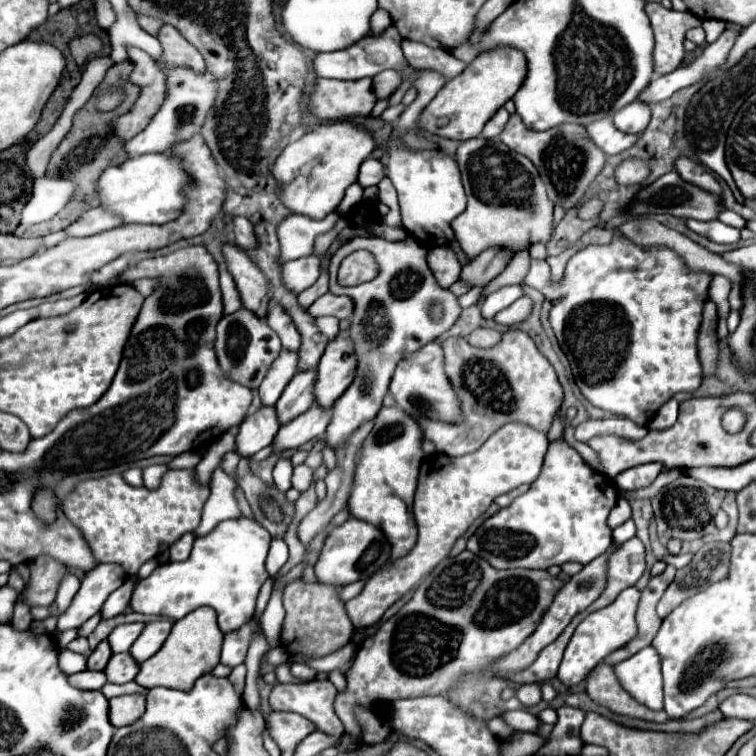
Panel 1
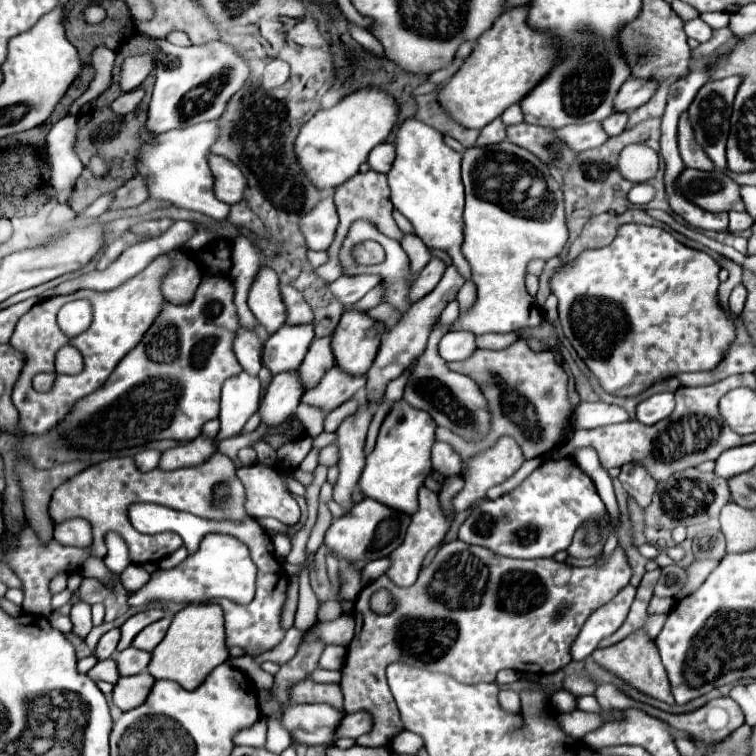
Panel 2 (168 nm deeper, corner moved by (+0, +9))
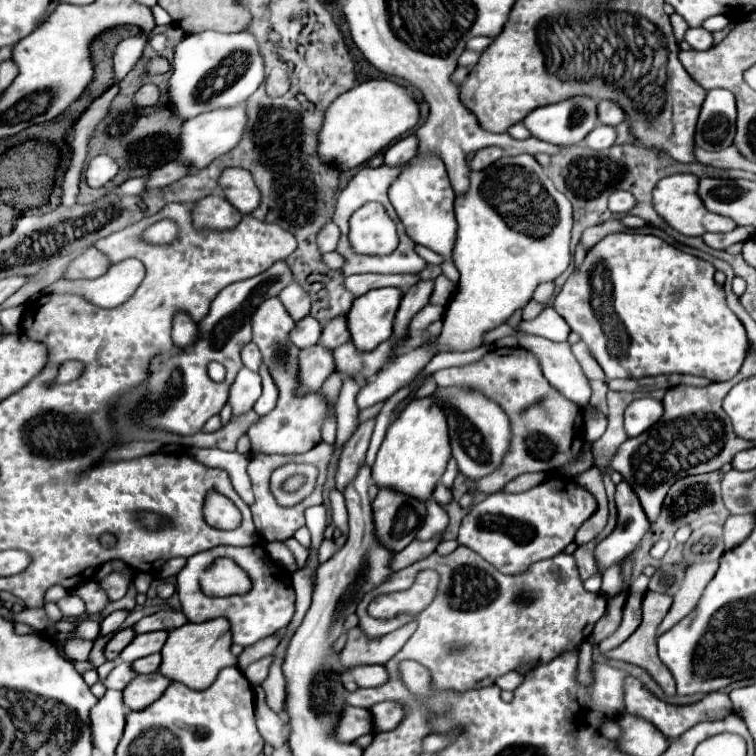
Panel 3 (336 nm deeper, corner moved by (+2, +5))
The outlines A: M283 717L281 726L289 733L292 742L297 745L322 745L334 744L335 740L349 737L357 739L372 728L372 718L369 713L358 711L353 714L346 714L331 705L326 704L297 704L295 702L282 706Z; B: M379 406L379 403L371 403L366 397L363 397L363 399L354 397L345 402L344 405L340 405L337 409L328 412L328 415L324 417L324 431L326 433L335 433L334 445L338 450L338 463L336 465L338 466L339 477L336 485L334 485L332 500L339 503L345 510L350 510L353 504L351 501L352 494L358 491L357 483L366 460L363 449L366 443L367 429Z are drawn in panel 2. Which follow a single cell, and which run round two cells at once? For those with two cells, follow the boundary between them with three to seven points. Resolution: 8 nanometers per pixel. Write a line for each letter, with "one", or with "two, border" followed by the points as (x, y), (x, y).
A: two, border (345, 713), (334, 728), (332, 734), (334, 740)
B: two, border (361, 399), (358, 402), (357, 408), (333, 431)

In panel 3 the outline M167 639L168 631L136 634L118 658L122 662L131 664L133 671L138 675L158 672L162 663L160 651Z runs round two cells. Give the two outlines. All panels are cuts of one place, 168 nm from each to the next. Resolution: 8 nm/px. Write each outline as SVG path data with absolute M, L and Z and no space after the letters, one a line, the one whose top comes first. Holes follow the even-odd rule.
M152 631L151 633L136 634L136 637L123 649L118 658L122 662L131 664L137 659L160 653L167 639L168 631Z
M160 653L137 659L131 663L133 671L138 674L152 674L158 672L159 666L161 666L162 657Z

